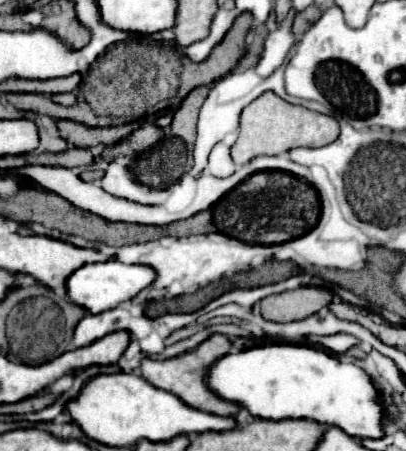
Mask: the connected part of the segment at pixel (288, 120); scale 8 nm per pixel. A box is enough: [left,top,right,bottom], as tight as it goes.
[231,91,339,165]

